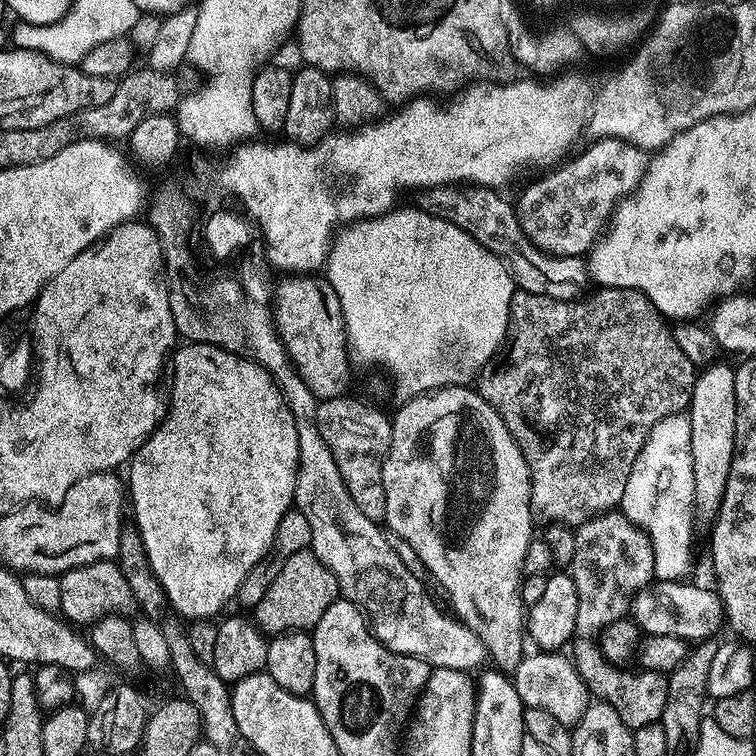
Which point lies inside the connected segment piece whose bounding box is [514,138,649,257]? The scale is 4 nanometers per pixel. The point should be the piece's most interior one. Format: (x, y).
(562, 213)

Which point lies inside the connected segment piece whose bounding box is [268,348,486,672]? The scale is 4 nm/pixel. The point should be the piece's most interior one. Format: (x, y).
(373, 577)

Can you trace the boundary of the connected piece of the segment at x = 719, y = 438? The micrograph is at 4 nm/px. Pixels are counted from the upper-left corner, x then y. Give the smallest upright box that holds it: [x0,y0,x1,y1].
[690,364,735,513]

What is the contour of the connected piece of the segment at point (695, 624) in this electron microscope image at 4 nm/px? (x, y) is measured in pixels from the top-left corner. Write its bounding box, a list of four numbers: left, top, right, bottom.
[628,580,724,642]

